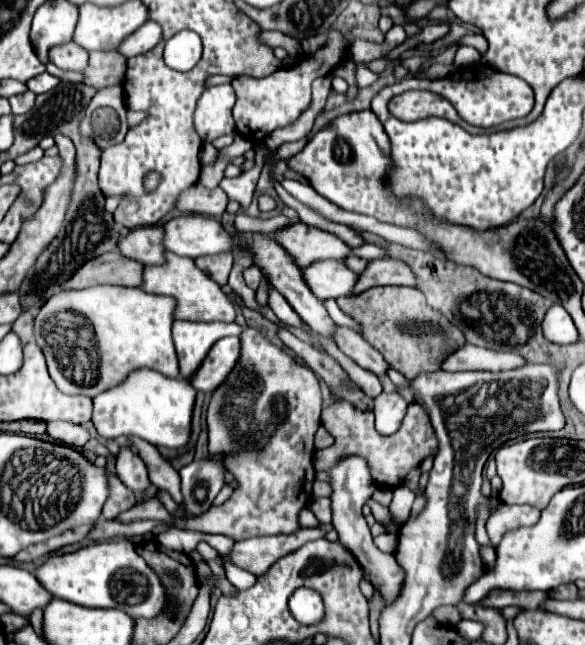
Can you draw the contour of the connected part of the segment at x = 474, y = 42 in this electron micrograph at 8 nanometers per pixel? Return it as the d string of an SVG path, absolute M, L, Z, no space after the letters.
M474 33L460 37L460 39L458 39L458 43L460 43L460 45L472 45L472 47L476 47L480 53L484 53L484 51L486 51L486 47L488 47L486 39L484 39L482 35L474 35Z

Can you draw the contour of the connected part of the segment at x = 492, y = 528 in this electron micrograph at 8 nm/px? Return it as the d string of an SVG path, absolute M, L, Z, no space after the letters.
M500 505L488 519L486 531L490 537L492 547L498 547L502 535L510 527L524 527L524 525L534 525L540 519L540 509L532 505Z

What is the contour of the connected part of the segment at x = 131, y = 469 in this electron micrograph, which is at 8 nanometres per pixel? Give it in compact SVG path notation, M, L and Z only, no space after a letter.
M122 447L120 455L116 457L116 475L128 489L132 489L138 495L148 491L152 485L148 479L144 461L128 447Z

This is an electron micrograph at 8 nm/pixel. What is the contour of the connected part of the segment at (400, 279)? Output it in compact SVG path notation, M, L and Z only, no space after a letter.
M374 259L368 263L366 271L360 273L360 283L356 291L362 293L378 285L410 285L416 287L416 275L410 265L398 259Z

